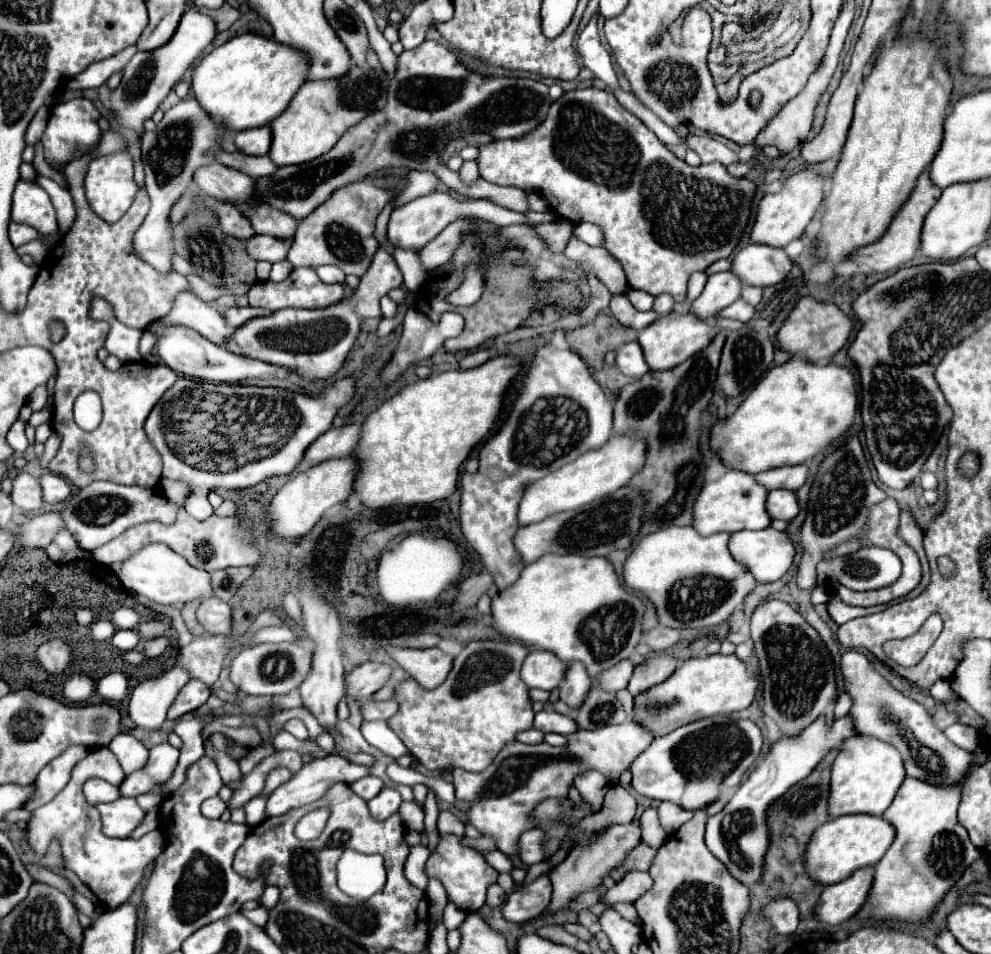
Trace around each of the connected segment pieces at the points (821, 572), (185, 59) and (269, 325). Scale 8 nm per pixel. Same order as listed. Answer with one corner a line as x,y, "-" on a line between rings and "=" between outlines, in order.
866,547
860,549
848,557
842,559
832,559
832,561
820,561
816,567
817,583
822,586
832,579
832,575
846,587
856,589
856,591
874,591
888,587
898,581
902,573
902,563
900,559
890,551
890,549
880,549
880,547
=
188,9
184,13
174,37
164,47
160,47
152,53
138,51
124,67
120,85
110,91
110,111
114,113
116,123
132,129
138,135
138,139
142,139
144,121
152,119
158,105
164,101
164,97
170,93
170,89
176,85
176,81
184,75
188,65
196,63
202,57
202,51
214,39
214,35
216,35
216,27
214,27
212,19
194,9
=
378,249
368,271
360,277
358,287
344,299
334,305
322,309
278,309
264,317
254,317
246,321
242,327
234,329
234,341
242,349
244,355
282,365
288,369
296,369
296,373
304,379
326,381
330,379
340,365
344,363
348,351
360,335
360,325
366,317
380,317
378,301
390,289
402,285
402,273
396,261
384,251

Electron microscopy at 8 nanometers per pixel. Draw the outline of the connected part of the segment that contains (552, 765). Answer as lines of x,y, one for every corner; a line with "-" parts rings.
624,721
620,725
608,725
596,731
576,731
568,735
568,743
562,747
552,747
546,741
538,745
526,745
520,741
510,741
498,753
494,763
480,773
454,769
454,789
456,797
472,801
472,809
466,811
466,821
472,823
480,833
492,835
496,839
498,851
506,855
518,855
518,841
524,831
536,827
532,813
544,799
568,799
570,787
574,787
574,777
586,771
600,771
608,781
616,783
632,759
644,751
652,741
646,729
640,729
634,721

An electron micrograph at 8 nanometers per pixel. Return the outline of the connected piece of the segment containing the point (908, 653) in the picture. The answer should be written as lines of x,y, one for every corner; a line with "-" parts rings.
935,613
924,622
914,635
885,642
883,645
884,653
892,661
896,661
898,665
904,665
904,667
916,665
924,657
924,653
930,649
930,645
936,641
942,627
942,619
939,614

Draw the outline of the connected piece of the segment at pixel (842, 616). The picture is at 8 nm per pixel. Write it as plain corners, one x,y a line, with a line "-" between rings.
832,595
831,600
827,604
828,615
834,619
834,623
842,625
854,617
860,615
870,615
870,613
878,613
884,609
884,605
876,605
876,607
850,607
844,603
838,595

